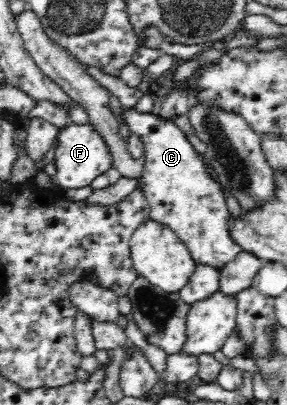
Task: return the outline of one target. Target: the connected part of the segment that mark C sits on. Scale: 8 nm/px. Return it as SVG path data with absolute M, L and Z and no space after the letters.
M123 108L121 122L130 135L137 136L144 145L144 166L141 176L143 194L150 206L153 221L173 229L187 246L198 265L220 269L242 251L229 236L226 220L230 215L223 189L207 172L207 165L190 144L183 130L171 119L159 114L139 112L137 108Z

